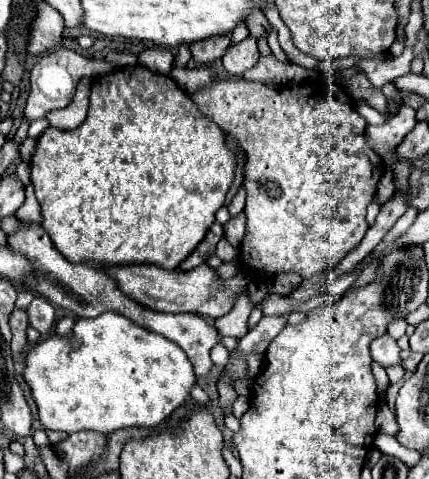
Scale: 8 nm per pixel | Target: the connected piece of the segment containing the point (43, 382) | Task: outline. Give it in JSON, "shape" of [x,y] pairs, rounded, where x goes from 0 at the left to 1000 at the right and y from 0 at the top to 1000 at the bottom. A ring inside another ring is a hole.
{"shape":[[[245,651],[203,668],[189,664],[175,672],[166,697],[170,701],[156,706],[124,697],[77,722],[63,743],[54,789],[72,806],[77,835],[91,852],[91,877],[110,898],[142,898],[156,906],[217,898],[259,906],[296,889],[361,894],[441,835],[441,818],[459,793],[450,760],[431,735],[385,701],[338,689],[273,651]]]}

